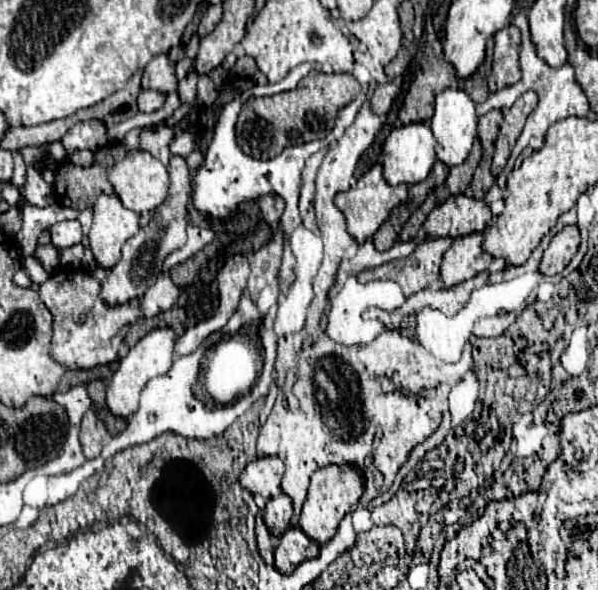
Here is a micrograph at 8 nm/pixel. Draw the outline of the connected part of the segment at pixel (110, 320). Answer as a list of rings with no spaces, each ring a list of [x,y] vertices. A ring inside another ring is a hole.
[[[62,268],[56,274],[52,274],[46,282],[40,284],[38,294],[46,308],[54,316],[54,338],[52,338],[52,358],[60,364],[64,364],[70,370],[88,370],[100,364],[110,364],[118,358],[118,348],[126,336],[126,330],[130,324],[134,324],[140,318],[140,298],[128,300],[126,304],[110,306],[100,298],[100,282],[82,268]],[[80,316],[86,316],[84,322],[80,322]]]

